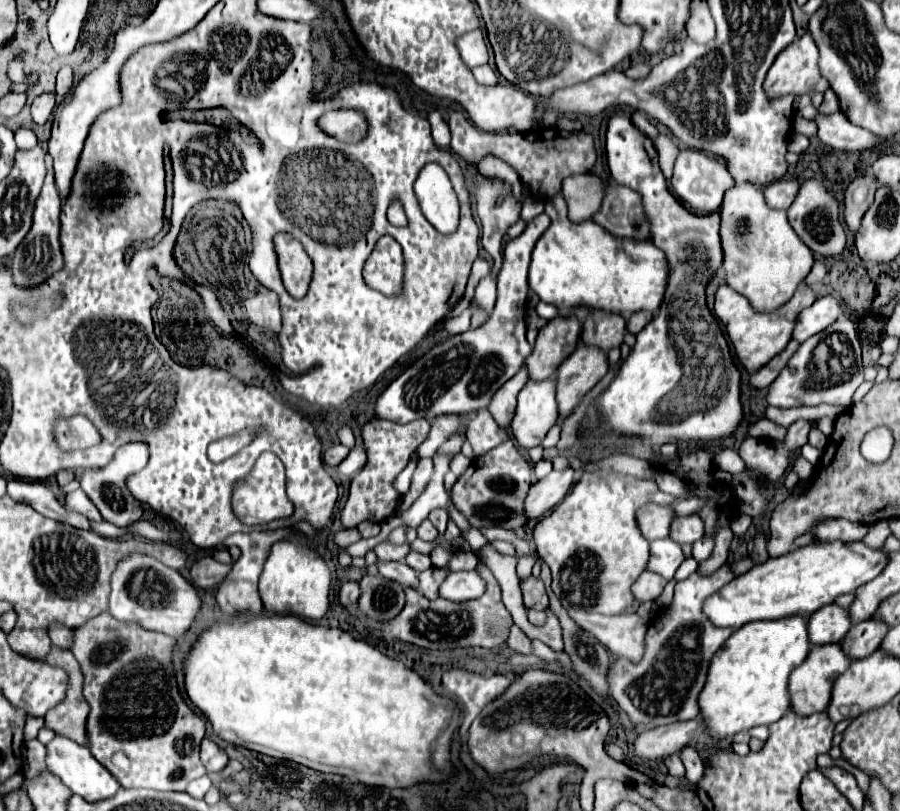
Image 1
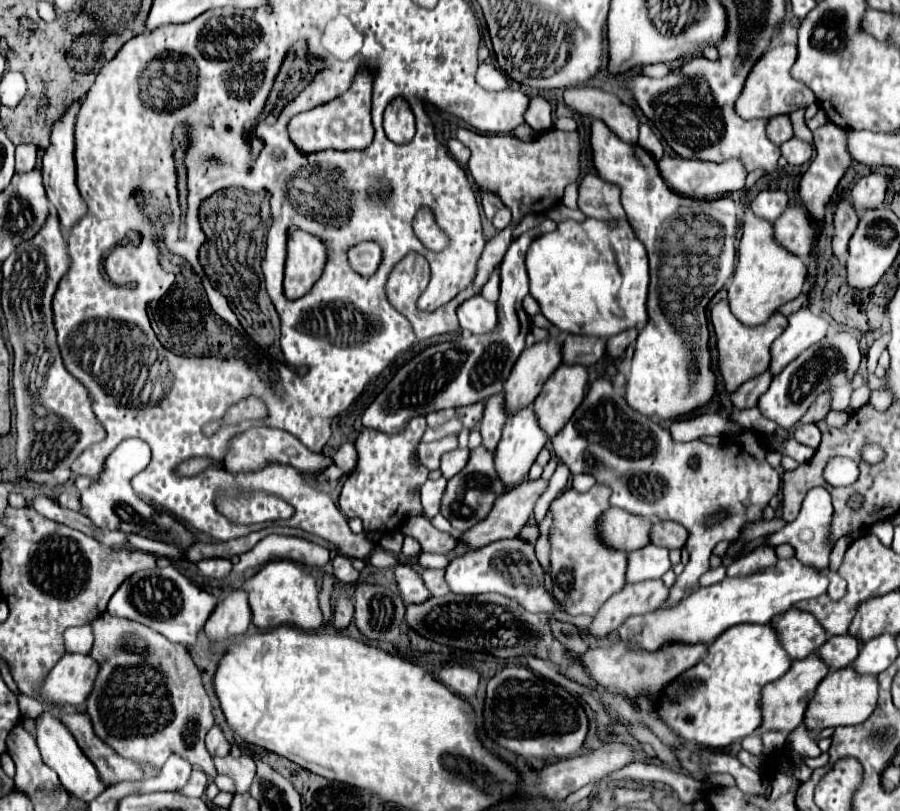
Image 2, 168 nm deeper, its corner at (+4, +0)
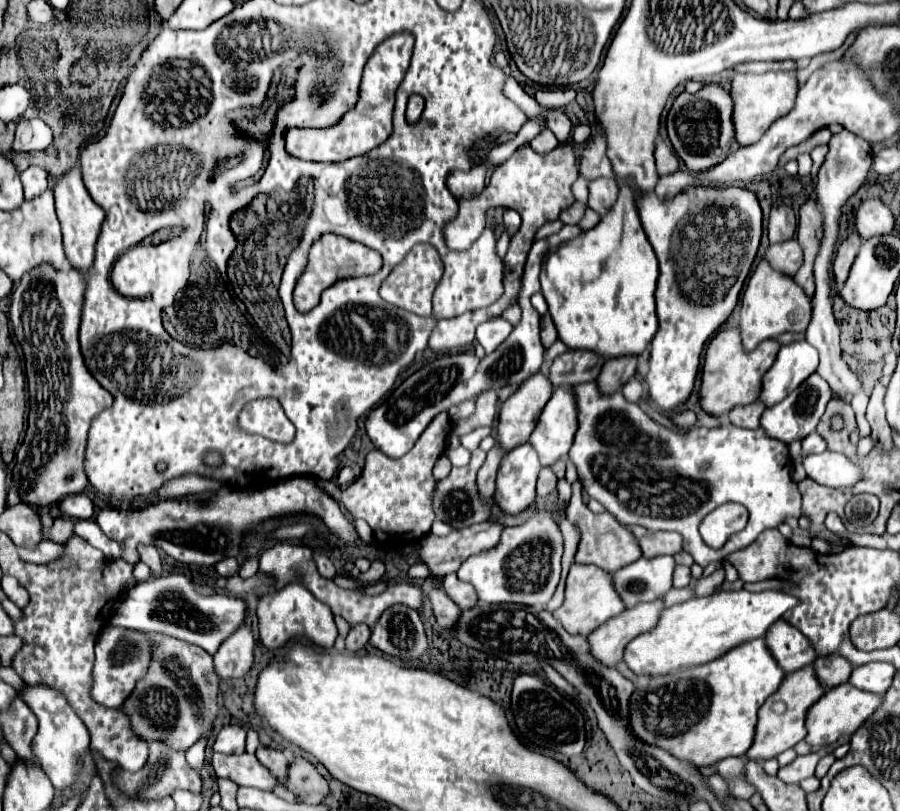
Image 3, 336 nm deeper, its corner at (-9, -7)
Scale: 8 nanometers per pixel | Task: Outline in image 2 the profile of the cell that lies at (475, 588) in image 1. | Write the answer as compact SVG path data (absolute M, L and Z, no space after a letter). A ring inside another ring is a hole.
M518 538L498 540L484 548L470 550L462 556L452 558L452 562L446 568L446 582L450 586L450 592L454 594L472 596L472 594L484 594L484 592L498 592L502 596L516 598L518 604L530 612L548 612L548 614L562 612L562 606L544 588L542 566L534 556L534 546ZM496 566L500 566L500 570Z

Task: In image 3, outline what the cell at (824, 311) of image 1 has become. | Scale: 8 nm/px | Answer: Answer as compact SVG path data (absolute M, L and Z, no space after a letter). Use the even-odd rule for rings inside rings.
M795 341L779 349L773 367L763 375L763 393L759 401L767 407L783 401L797 389L819 365L819 353L807 341Z

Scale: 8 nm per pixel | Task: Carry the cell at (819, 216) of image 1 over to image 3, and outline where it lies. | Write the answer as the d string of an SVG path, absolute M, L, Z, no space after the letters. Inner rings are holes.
M791 239L791 241L785 241L785 243L771 245L765 253L765 259L771 265L771 269L791 277L791 275L797 273L797 269L803 263L803 249L795 239Z

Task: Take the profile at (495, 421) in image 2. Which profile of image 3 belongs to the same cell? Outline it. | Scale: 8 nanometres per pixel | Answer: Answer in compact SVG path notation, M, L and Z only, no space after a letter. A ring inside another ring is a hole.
M493 447L487 453L487 459L477 473L479 497L483 497L483 501L487 501L487 505L491 505L491 499L493 499L493 493L495 493L495 475L497 475L497 469L499 469L503 455L505 455L505 451L501 447Z

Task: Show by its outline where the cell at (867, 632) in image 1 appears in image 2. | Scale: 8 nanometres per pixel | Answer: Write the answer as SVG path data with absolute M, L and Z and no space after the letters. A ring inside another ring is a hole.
M850 634L830 636L826 640L826 644L818 650L820 658L832 670L840 670L840 668L850 666L854 662L854 658L858 658L858 652L860 652L860 642Z

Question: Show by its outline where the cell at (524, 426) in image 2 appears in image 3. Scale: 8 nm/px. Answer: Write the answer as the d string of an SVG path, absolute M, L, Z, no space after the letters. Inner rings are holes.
M529 443L503 455L497 473L495 505L507 515L519 515L535 501L535 483L541 471L537 453Z

